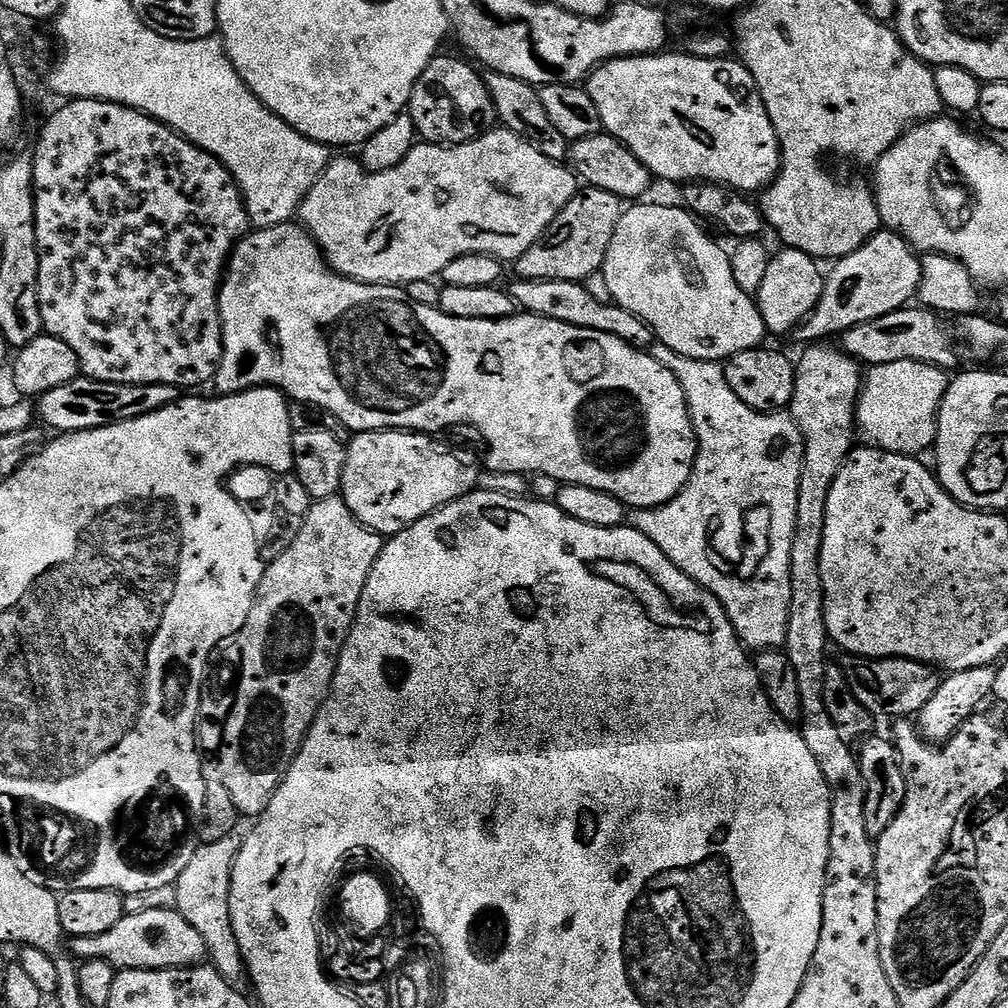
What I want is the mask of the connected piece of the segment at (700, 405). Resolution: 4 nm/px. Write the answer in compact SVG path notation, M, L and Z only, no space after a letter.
M659 342L653 343L650 354L658 362L662 362L662 366L666 366L666 370L670 370L670 374L674 374L674 378L678 378L678 382L686 394L686 402L696 435L696 461L686 486L674 499L657 508L631 509L626 516L627 523L631 527L637 528L642 534L646 534L646 538L650 538L650 542L654 542L654 546L658 546L658 550L662 550L662 554L666 554L666 558L670 558L670 562L674 562L674 566L678 566L678 570L682 570L691 580L698 582L710 594L714 594L716 601L728 612L730 622L738 634L740 643L745 648L749 650L783 649L786 642L788 611L790 610L790 542L794 538L794 522L798 514L798 482L802 478L802 466L804 465L802 434L787 411L759 412L746 406L746 402L742 402L742 398L738 398L738 394L734 394L734 390L730 390L730 382L726 382L724 377L723 363L715 360L686 358L682 354L670 350L670 346Z

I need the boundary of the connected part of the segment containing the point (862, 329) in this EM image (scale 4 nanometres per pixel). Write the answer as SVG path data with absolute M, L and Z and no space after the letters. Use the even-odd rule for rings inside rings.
M905 306L877 320L849 328L843 333L842 347L848 355L864 366L913 360L952 370L960 360L959 354L956 353L958 340L953 329L949 325L947 328L940 320L943 319L937 313L923 306Z

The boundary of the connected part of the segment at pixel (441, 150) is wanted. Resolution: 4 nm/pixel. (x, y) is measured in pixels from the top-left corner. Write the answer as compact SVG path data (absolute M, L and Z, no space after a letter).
M503 126L497 127L491 132L485 132L476 140L471 140L465 144L445 146L427 142L417 143L410 150L410 154L406 154L406 158L398 167L385 172L367 171L359 159L352 157L351 160L348 154L337 156L340 157L337 160L335 157L329 163L326 171L306 194L304 201L300 203L298 220L302 227L316 239L316 244L324 253L328 267L333 272L339 272L341 276L349 280L357 280L363 284L407 286L410 282L432 280L439 277L444 268L450 266L450 262L454 262L454 258L462 258L466 254L486 254L501 262L515 262L520 259L522 254L526 254L526 250L530 250L530 246L534 246L534 242L538 242L538 238L550 226L550 222L554 222L554 218L558 218L560 211L574 199L578 191L577 177L563 163L546 158L546 154L539 152L529 140L523 140L518 134L509 132Z

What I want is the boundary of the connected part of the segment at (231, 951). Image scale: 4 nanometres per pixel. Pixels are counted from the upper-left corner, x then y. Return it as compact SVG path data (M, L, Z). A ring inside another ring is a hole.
M233 834L222 838L222 842L201 843L194 858L175 882L174 908L202 936L202 942L208 947L207 959L222 982L226 982L230 990L244 994L249 991L250 984L246 979L244 960L240 957L240 947L234 938L234 926L230 922L232 867L242 847L241 837L238 837L239 835Z

